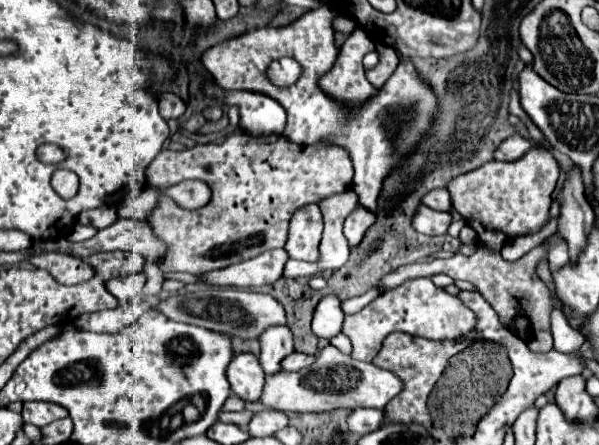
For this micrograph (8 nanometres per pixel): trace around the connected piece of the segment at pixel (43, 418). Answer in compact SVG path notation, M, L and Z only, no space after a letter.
M28 401L24 403L22 409L22 421L32 423L36 427L46 427L48 423L66 417L68 411L56 403L46 403L46 401Z

